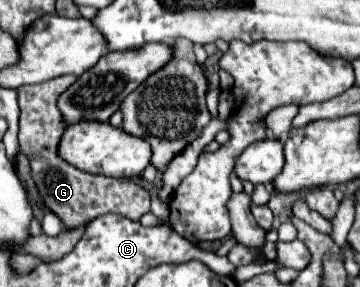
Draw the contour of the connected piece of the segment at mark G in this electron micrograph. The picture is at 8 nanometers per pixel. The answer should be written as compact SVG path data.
M59 76L55 80L35 84L35 86L21 86L17 90L19 100L19 144L21 152L27 156L31 166L31 178L35 182L35 188L39 192L39 198L43 206L53 212L65 226L65 230L75 230L79 226L87 226L93 218L117 212L131 220L139 220L143 214L149 212L149 192L135 184L129 178L109 178L101 174L89 174L83 172L69 162L65 162L57 146L61 142L61 136L65 132L65 120L61 116L61 110L57 108L57 98L77 80L77 76Z

